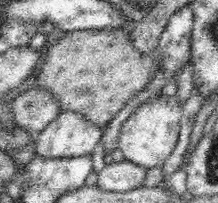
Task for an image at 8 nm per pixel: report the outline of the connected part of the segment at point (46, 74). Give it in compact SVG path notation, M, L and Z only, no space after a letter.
M122 29L66 31L55 44L48 46L46 58L33 87L54 91L62 101L62 112L84 113L90 121L106 127L120 110L150 86L162 69L162 49L142 53Z

